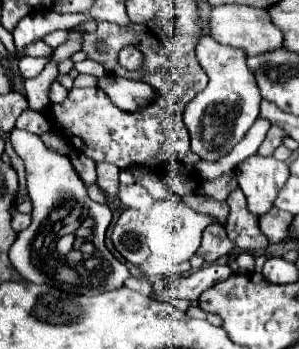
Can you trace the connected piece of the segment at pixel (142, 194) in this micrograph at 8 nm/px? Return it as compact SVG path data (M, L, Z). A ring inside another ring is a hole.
M134 184L134 186L120 186L120 194L118 194L120 202L126 206L126 208L136 208L136 210L142 210L142 208L148 208L152 206L152 196L148 194L148 190L140 184Z

